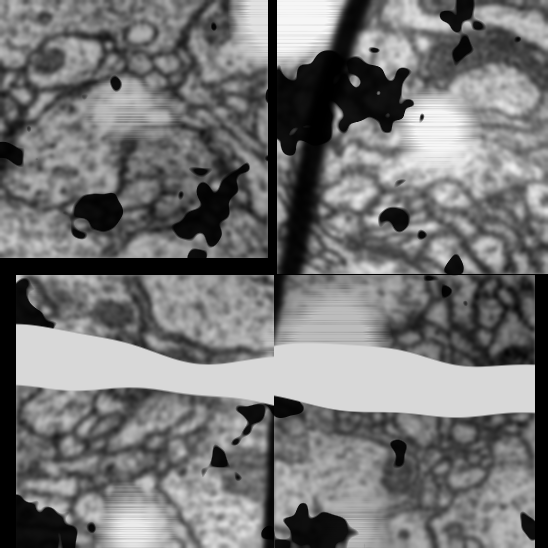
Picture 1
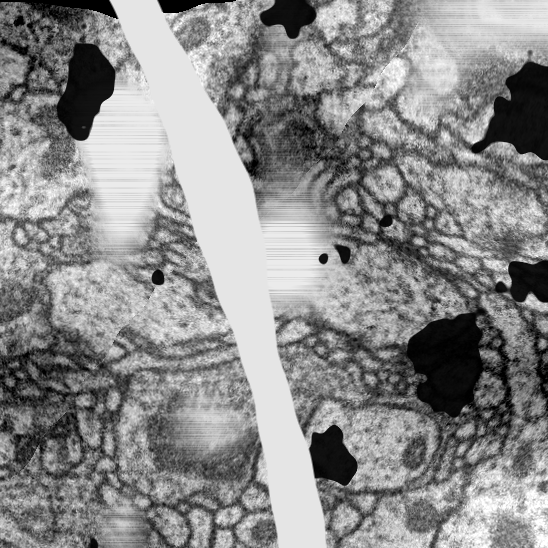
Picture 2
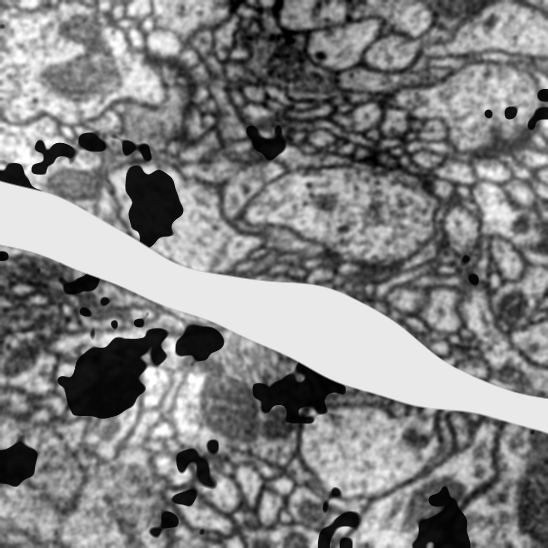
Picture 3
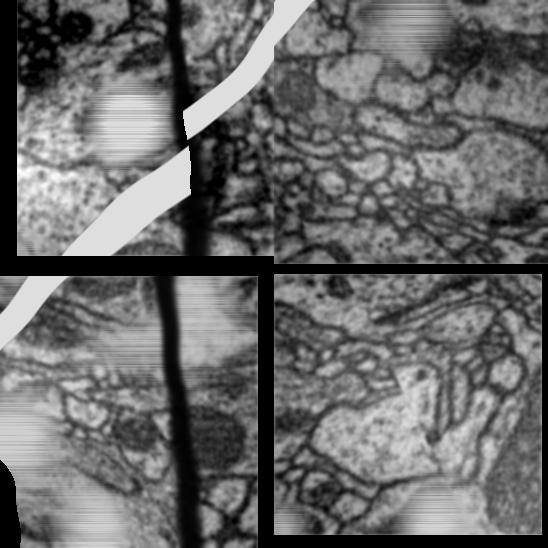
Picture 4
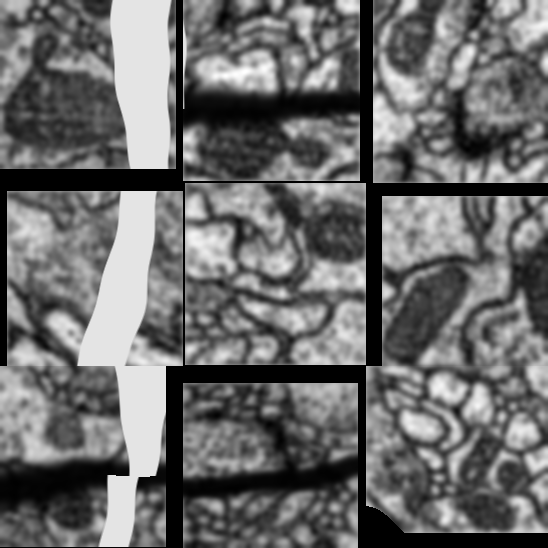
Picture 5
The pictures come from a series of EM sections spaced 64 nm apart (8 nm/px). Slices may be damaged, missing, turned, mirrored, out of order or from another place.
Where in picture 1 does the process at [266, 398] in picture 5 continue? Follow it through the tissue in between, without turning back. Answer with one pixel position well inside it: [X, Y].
[445, 193]

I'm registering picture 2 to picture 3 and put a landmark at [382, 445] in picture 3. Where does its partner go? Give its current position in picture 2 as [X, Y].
[390, 450]

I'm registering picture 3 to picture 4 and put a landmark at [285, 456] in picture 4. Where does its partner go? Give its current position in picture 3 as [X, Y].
[281, 460]

